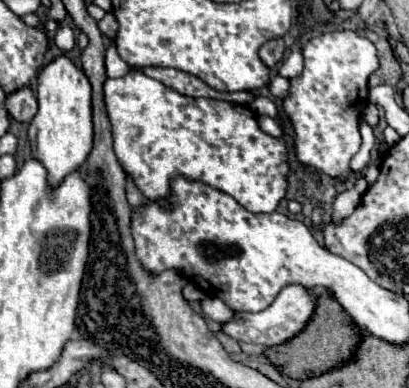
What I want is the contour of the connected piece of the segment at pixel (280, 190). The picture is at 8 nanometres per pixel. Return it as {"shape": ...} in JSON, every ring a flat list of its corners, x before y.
{"shape":[[131,69,119,79,105,81,105,105,113,125,115,153,123,169,135,179,145,197,165,197,169,193,169,177,177,173,205,181,215,189,229,193,251,213,273,213,287,191,287,147,283,139,269,137,257,125,255,113,247,105,237,105,219,99,187,97,147,77,141,69]]}

